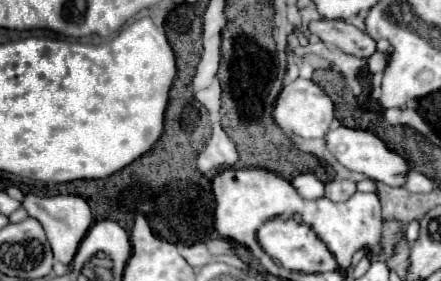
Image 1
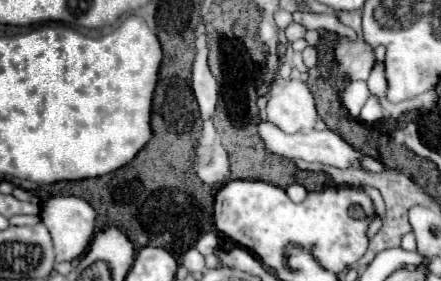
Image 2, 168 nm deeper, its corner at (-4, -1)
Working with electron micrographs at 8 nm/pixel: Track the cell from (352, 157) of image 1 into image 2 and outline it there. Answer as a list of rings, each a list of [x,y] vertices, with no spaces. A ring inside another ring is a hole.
[[[263,124],[261,134],[263,140],[269,138],[267,140],[269,152],[285,156],[289,160],[303,158],[307,162],[321,162],[335,168],[361,168],[363,154],[333,130],[293,134],[287,136],[287,142],[283,142],[285,138],[279,128],[273,128],[271,124]]]

